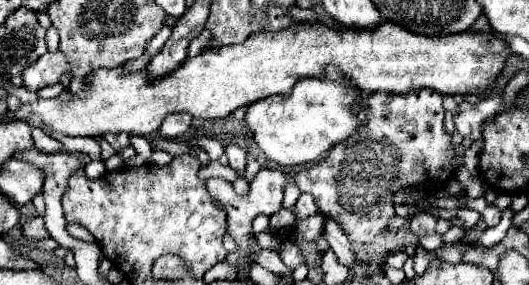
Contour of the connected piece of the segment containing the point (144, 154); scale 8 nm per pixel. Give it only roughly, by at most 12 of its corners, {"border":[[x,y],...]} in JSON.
{"border":[[131,136],[137,156],[129,160],[131,166],[151,162],[147,138]]}

